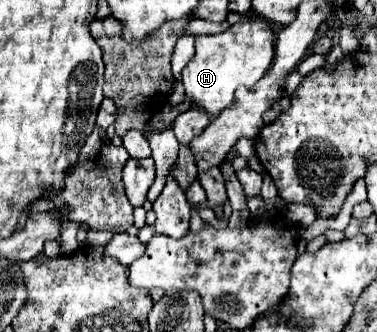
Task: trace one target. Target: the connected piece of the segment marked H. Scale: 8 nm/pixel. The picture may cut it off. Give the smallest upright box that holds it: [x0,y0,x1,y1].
[183,20,273,116]

